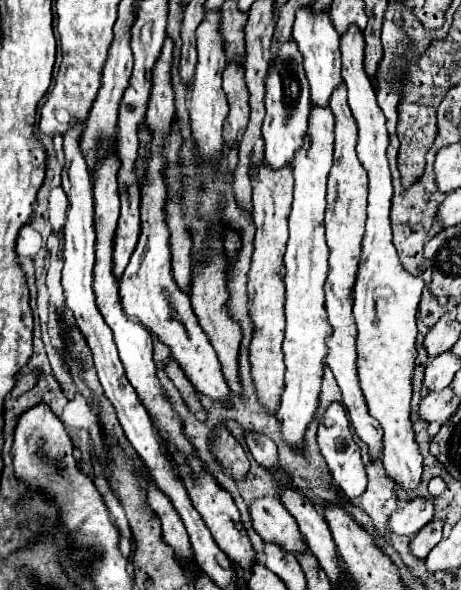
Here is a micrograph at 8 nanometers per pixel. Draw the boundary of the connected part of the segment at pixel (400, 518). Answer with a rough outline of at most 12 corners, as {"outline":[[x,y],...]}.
{"outline":[[426,499],[390,515],[396,535],[414,537],[434,517]]}

